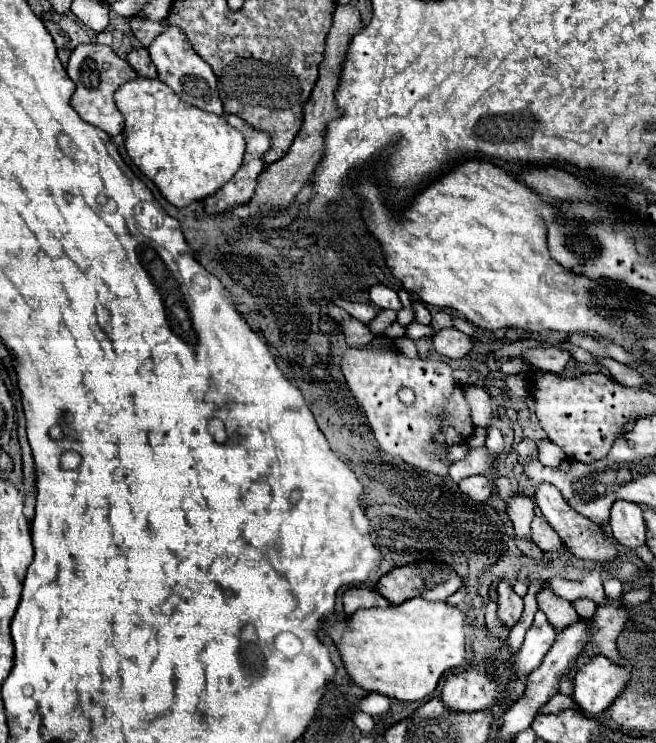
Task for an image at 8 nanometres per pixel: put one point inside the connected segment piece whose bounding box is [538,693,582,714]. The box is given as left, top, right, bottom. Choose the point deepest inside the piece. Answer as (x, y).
(559, 702)

